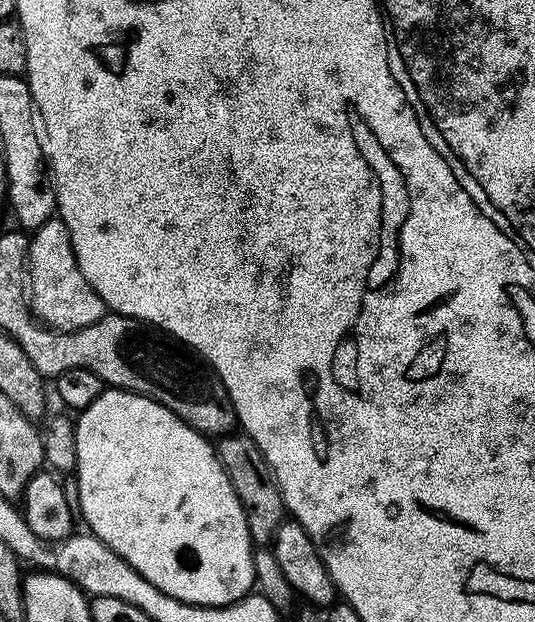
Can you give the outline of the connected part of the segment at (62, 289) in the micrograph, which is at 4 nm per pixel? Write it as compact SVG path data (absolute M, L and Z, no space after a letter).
M59 218L47 220L40 228L31 233L28 242L28 270L26 284L30 289L30 307L37 317L47 327L55 328L57 332L77 332L91 324L97 324L106 314L102 298L86 282L82 270L78 270L78 258L74 258L74 246L70 242L70 230L66 230L66 222Z

